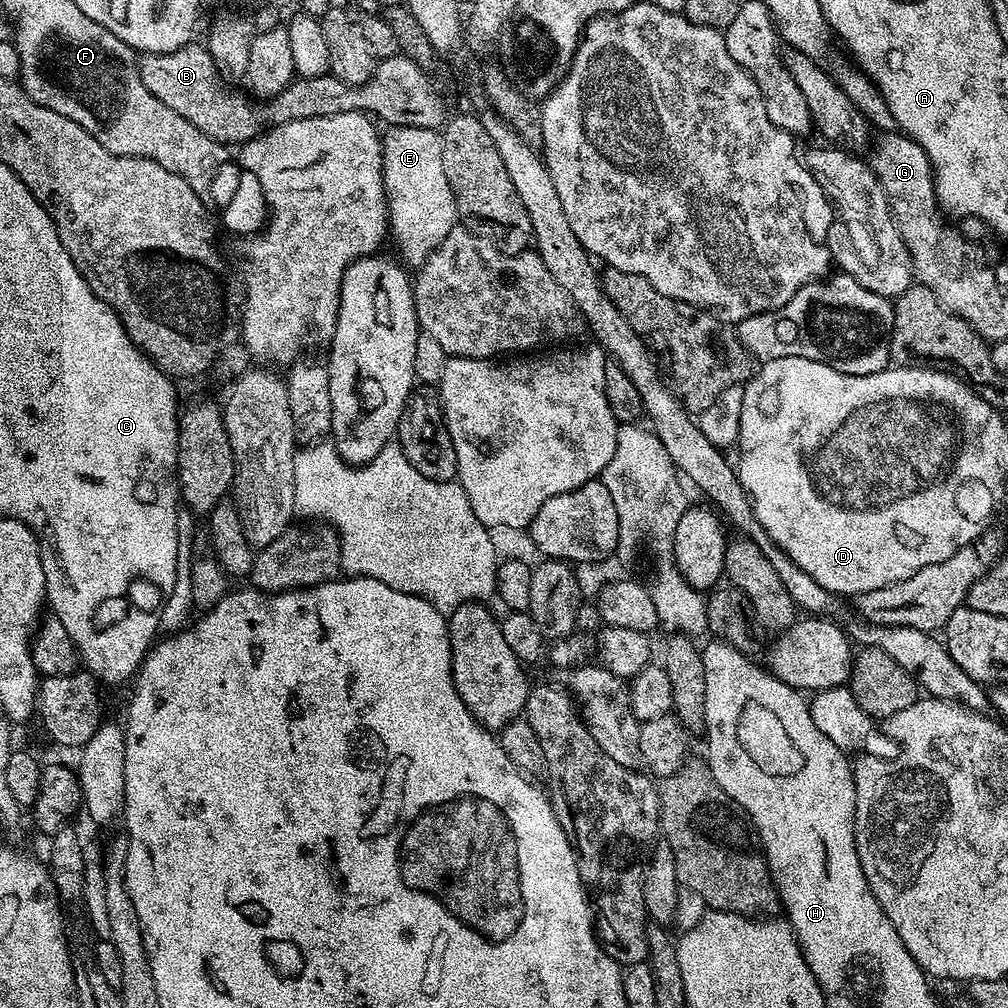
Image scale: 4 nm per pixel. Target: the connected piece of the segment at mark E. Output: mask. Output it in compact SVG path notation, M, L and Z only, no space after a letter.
M391 125L386 131L382 136L381 152L389 233L391 239L396 240L403 261L410 266L419 266L442 244L443 238L455 228L460 216L456 195L443 169L444 138L437 129L432 128Z

